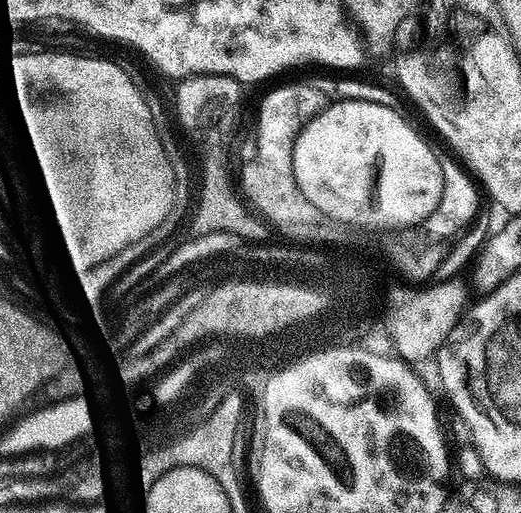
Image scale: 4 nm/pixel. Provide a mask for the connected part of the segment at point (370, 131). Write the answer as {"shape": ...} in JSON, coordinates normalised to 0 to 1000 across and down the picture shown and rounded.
{"shape":[[[653,191],[630,199],[566,269],[564,329],[574,359],[607,398],[628,402],[645,429],[689,442],[702,431],[810,427],[818,411],[839,407],[854,327],[841,320],[837,288],[827,288],[762,218],[758,209],[708,195]]]}

